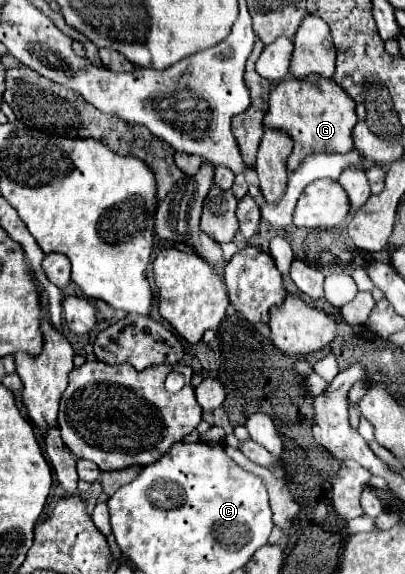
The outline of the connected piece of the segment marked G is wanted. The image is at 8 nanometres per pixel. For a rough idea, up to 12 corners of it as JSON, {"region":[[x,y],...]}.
{"region":[[335,81],[277,83],[265,129],[309,153],[347,153],[355,103]]}

